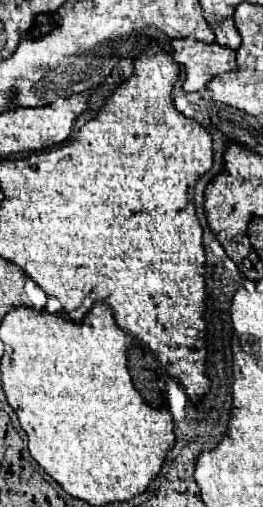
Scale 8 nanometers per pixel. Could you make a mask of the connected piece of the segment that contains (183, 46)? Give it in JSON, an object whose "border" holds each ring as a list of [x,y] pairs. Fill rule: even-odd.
{"border":[[[193,38],[171,40],[175,60],[185,66],[185,92],[205,90],[217,72],[237,72],[237,52],[219,44],[203,44]]]}

